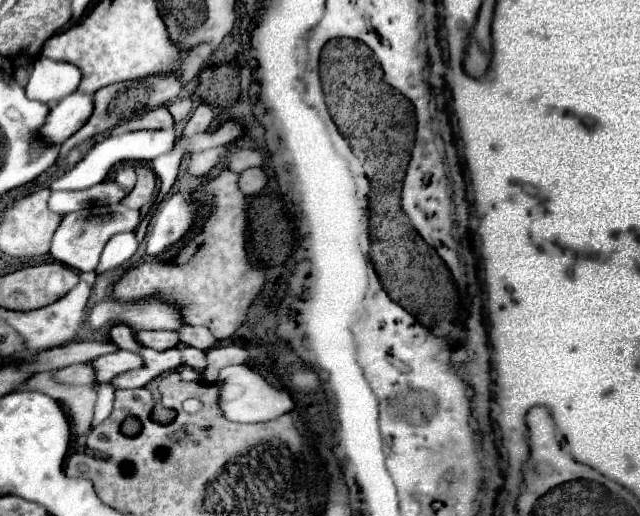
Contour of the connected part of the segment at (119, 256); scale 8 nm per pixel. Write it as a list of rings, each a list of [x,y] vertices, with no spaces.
[[[120,232],[120,234],[112,236],[102,252],[96,274],[102,274],[102,272],[114,270],[114,268],[120,268],[122,264],[126,264],[134,256],[136,246],[138,246],[138,242],[136,242],[134,232]]]

